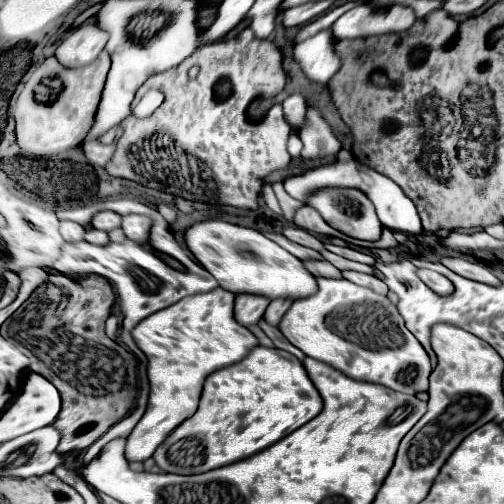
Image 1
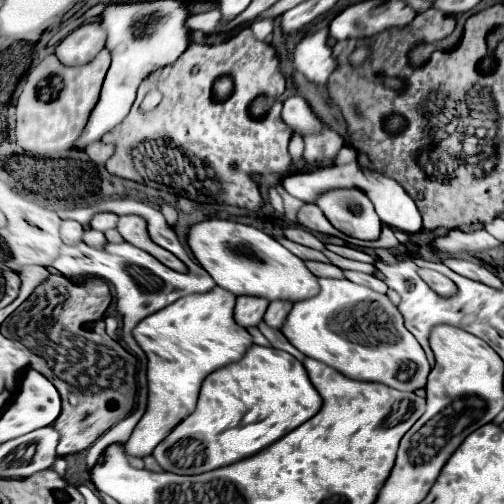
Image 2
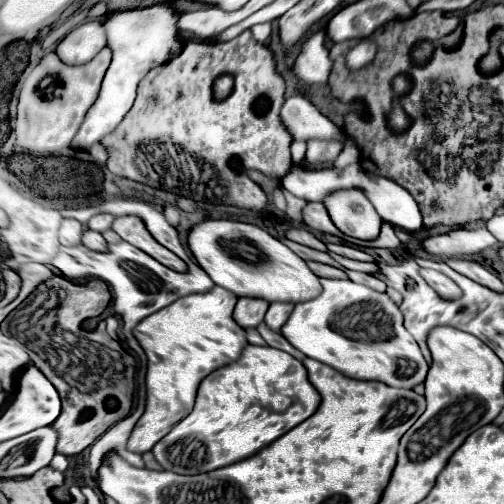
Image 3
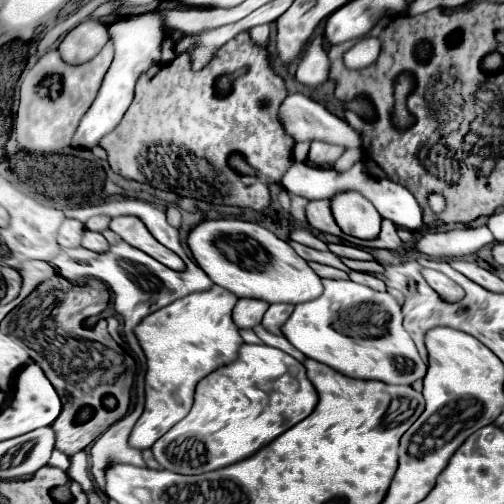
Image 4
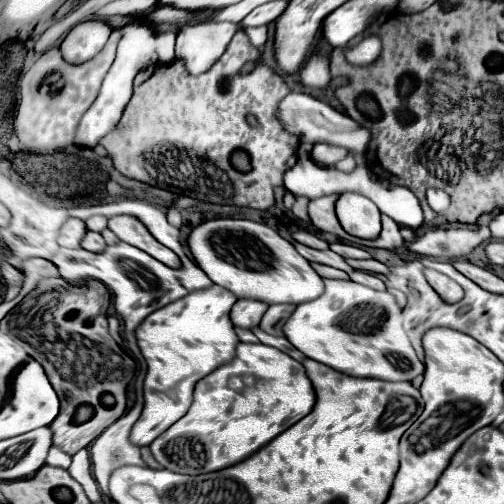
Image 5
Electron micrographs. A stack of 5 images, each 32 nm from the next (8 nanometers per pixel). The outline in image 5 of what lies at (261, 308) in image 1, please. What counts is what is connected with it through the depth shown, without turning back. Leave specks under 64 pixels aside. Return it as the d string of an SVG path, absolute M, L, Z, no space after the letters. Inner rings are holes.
M236 300L236 304L230 310L232 324L238 328L254 328L260 324L264 312L268 310L268 304L258 300Z

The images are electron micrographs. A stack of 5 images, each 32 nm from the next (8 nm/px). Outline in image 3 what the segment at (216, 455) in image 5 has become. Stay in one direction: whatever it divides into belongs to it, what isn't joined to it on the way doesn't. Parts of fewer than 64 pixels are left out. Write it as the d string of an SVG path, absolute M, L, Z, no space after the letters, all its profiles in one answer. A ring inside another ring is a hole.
M248 344L244 346L236 362L218 368L200 382L194 410L184 420L180 420L160 442L156 442L152 454L164 470L176 474L210 472L256 454L260 448L268 446L270 442L286 434L292 426L298 426L302 420L310 418L318 406L320 406L320 394L310 384L302 362L298 362L296 358L292 358L282 350Z

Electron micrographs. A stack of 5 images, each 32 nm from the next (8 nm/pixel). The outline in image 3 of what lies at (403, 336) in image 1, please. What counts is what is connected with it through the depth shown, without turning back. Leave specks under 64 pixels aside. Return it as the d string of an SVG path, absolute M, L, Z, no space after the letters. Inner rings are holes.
M322 278L322 294L294 306L282 334L302 354L332 366L348 378L378 380L388 386L414 388L424 382L428 362L402 326L402 312L388 294L376 292L352 280Z

